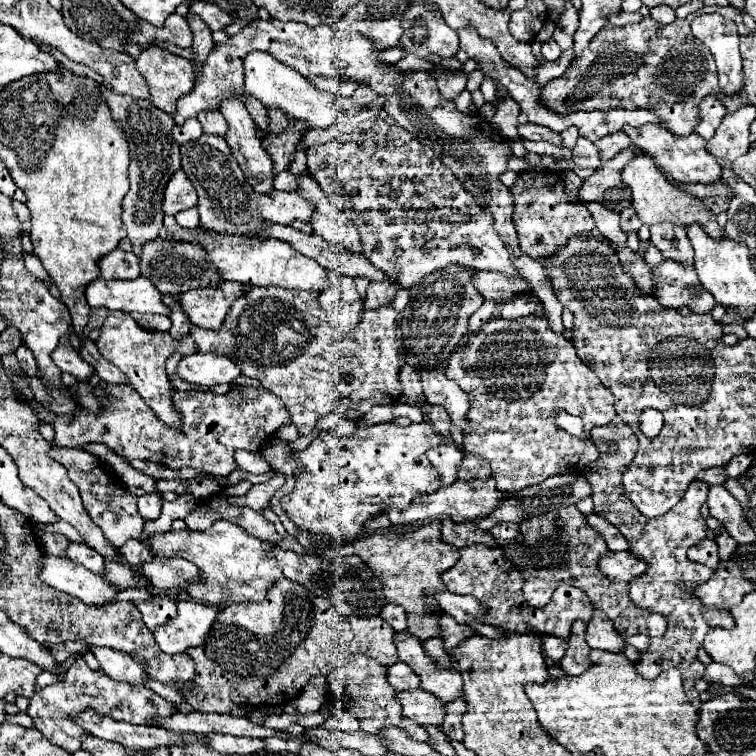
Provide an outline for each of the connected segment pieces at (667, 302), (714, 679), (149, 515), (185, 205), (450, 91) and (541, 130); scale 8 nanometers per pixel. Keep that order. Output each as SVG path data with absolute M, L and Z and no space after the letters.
M667 259L657 267L657 295L665 307L689 307L693 313L711 313L715 299L697 279L693 265Z
M715 661L707 665L703 679L709 681L709 683L717 683L717 685L739 685L741 683L741 679L735 675L733 669L723 667L723 665L715 663Z
M145 493L137 499L139 513L143 519L157 519L161 515L161 503L163 497L159 493Z
M179 169L171 175L165 195L163 195L163 213L165 215L177 215L183 209L191 209L197 203L197 193L193 183L187 179L187 175Z
M437 65L429 69L429 73L435 77L437 81L437 87L439 87L439 93L447 99L455 99L463 89L465 89L465 83L467 83L467 75L463 73L463 69L449 69L449 67L443 67L443 65Z
M535 123L519 125L519 135L521 135L523 139L529 139L529 141L539 141L539 139L543 139L543 141L549 141L549 143L553 143L553 145L557 145L557 147L563 145L559 133L549 131L547 127L541 127L541 125L535 125Z

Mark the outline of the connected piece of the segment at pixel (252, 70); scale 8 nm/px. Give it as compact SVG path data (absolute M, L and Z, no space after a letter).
M263 51L249 53L245 57L243 67L245 67L245 91L257 97L265 107L275 107L287 115L293 115L295 119L305 119L315 129L327 129L337 121L339 115L343 115L343 111L337 107L341 99L339 95L317 89L307 77L297 73L289 65L277 61L269 53Z

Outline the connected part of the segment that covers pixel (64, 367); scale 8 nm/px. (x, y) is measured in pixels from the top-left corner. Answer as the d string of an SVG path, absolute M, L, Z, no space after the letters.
M67 333L59 339L59 345L51 353L51 357L61 371L75 375L79 381L87 381L89 377L95 375L95 369L85 359L81 359L81 355L71 347Z

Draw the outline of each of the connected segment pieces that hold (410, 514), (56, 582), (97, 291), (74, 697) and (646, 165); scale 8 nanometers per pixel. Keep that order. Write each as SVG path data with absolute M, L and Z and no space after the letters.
M455 481L449 487L439 487L435 493L421 495L413 499L409 509L405 511L389 511L389 521L393 525L405 525L405 523L415 523L415 521L433 521L433 519L453 519L453 521L473 521L475 517L491 515L493 509L501 507L505 499L511 495L499 489L489 489L489 483L465 483L465 481Z
M45 553L45 567L41 571L41 581L47 583L49 587L57 589L57 591L63 591L67 595L73 595L73 597L81 599L87 605L107 605L107 603L113 603L115 595L121 591L117 585L107 583L105 579L101 579L101 575L93 575L89 569L73 563L71 559L59 559L59 557L53 557L49 553Z
M99 277L89 283L85 297L91 307L119 309L127 313L137 311L169 315L169 307L163 303L163 295L147 277L137 277L131 281L105 281Z
M77 657L75 663L67 669L65 679L53 685L41 687L29 699L27 713L33 719L35 729L39 729L51 743L65 749L67 753L75 753L81 749L81 737L87 735L83 727L79 727L71 717L83 713L85 709L95 709L95 713L111 717L115 721L127 721L135 725L151 725L157 719L171 717L177 713L177 707L147 687L129 687L127 683L119 683L111 679L105 671L93 671L85 663L83 657Z
M637 151L637 155L631 157L631 161L621 171L621 177L623 177L623 183L631 189L631 205L643 223L655 225L661 221L673 221L673 223L681 223L687 227L689 223L697 221L713 239L723 237L723 229L717 225L715 213L707 209L699 197L693 197L691 193L669 183L665 173L655 165L655 159L647 155L645 151Z

